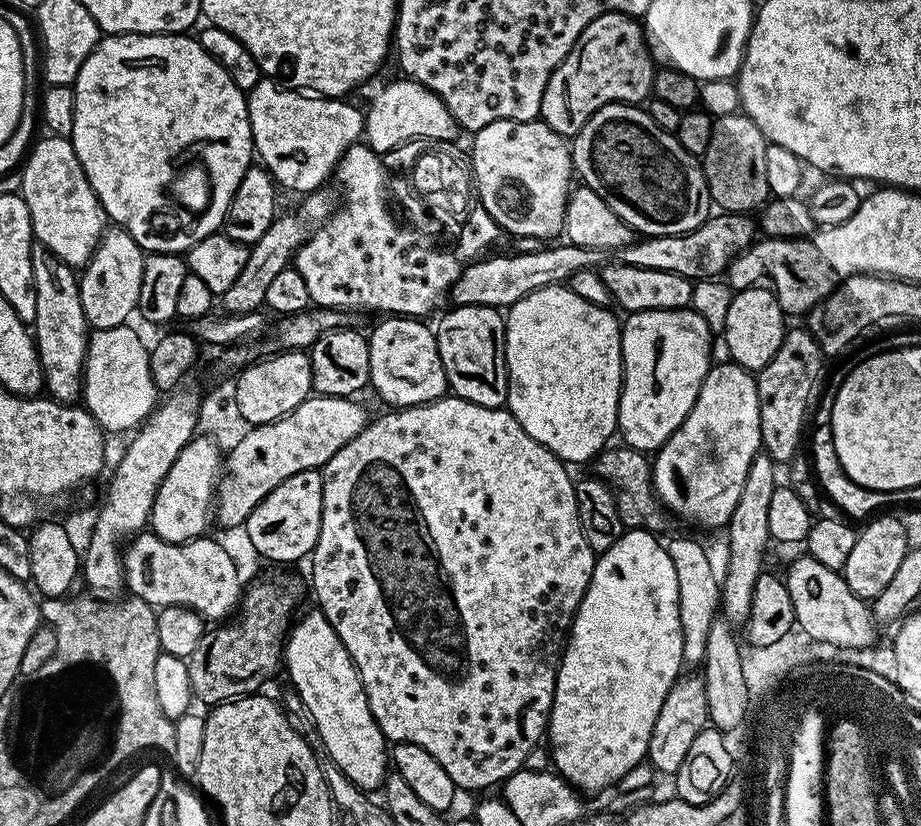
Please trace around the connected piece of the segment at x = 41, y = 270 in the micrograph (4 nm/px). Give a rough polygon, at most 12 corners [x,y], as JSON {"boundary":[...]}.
{"boundary":[[31,252],[32,330],[49,397],[82,394],[90,325],[75,269]]}

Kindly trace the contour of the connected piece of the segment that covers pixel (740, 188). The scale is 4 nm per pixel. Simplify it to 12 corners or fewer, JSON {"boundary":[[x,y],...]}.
{"boundary":[[749,116],[715,117],[702,157],[717,209],[769,199],[768,145]]}

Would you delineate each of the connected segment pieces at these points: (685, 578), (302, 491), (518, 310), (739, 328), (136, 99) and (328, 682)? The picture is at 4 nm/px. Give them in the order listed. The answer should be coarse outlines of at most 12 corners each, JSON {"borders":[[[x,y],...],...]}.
{"borders":[[[696,540],[667,541],[678,574],[684,664],[699,665],[718,614],[718,568]],[[299,472],[248,516],[252,548],[277,565],[309,555],[324,477]],[[551,284],[507,309],[507,411],[569,465],[618,432],[621,321]],[[768,286],[739,289],[722,333],[731,363],[765,368],[786,314]],[[108,34],[70,137],[145,253],[223,229],[247,95],[188,34]],[[323,612],[299,617],[286,672],[329,758],[362,790],[390,744]]]}

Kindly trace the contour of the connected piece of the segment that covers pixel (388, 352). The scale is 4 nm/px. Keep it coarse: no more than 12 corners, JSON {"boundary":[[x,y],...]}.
{"boundary":[[389,315],[368,336],[370,388],[413,408],[449,391],[436,334]]}

